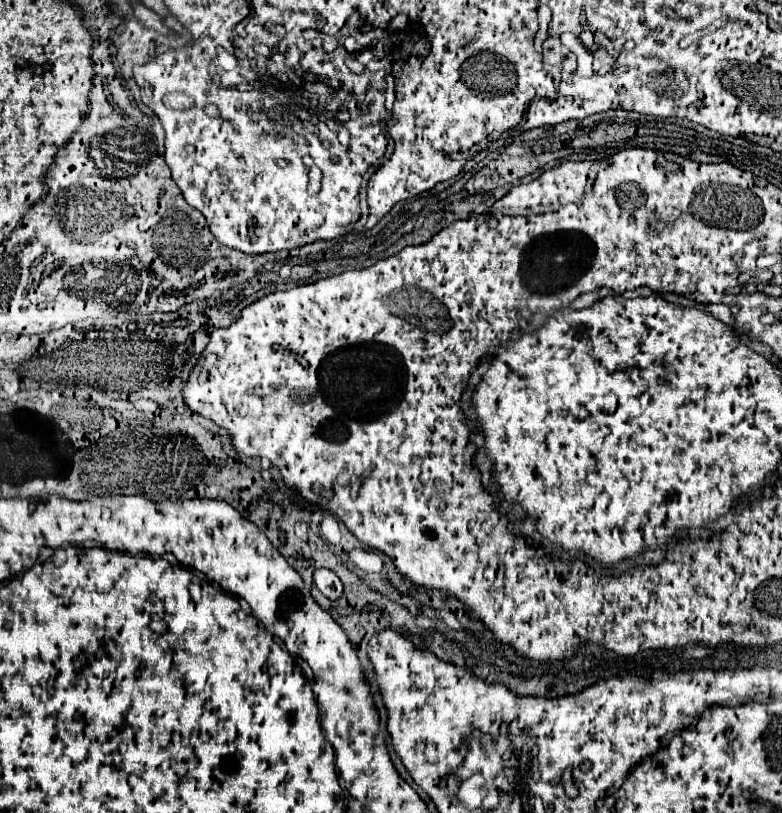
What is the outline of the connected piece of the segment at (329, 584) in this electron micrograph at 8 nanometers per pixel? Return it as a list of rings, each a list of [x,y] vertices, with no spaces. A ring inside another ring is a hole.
[[[317,569],[315,575],[313,575],[313,579],[315,579],[317,589],[323,595],[327,595],[329,599],[339,599],[343,595],[343,583],[341,583],[341,579],[333,571],[329,571],[329,569]]]

